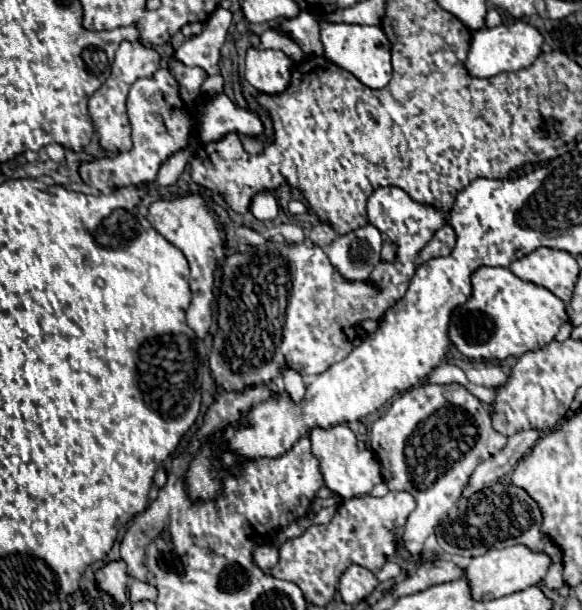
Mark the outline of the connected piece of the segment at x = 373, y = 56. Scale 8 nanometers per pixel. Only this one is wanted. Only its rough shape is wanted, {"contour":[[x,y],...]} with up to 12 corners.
{"contour":[[327,24],[325,56],[381,90],[391,44],[381,26]]}

